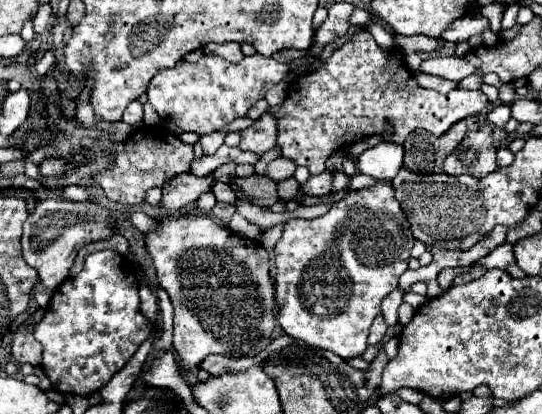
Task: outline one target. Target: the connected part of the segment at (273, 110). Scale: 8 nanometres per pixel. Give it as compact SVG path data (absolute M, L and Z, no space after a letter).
M357 30L321 68L309 76L295 78L293 86L287 86L283 104L269 106L267 112L277 120L277 144L283 158L309 168L311 174L321 174L325 170L325 160L339 150L339 140L341 146L351 146L365 136L385 136L387 130L395 144L403 144L415 130L427 130L433 136L441 136L455 122L483 112L487 104L487 96L481 90L439 94L417 86L399 50L381 50L367 30Z

